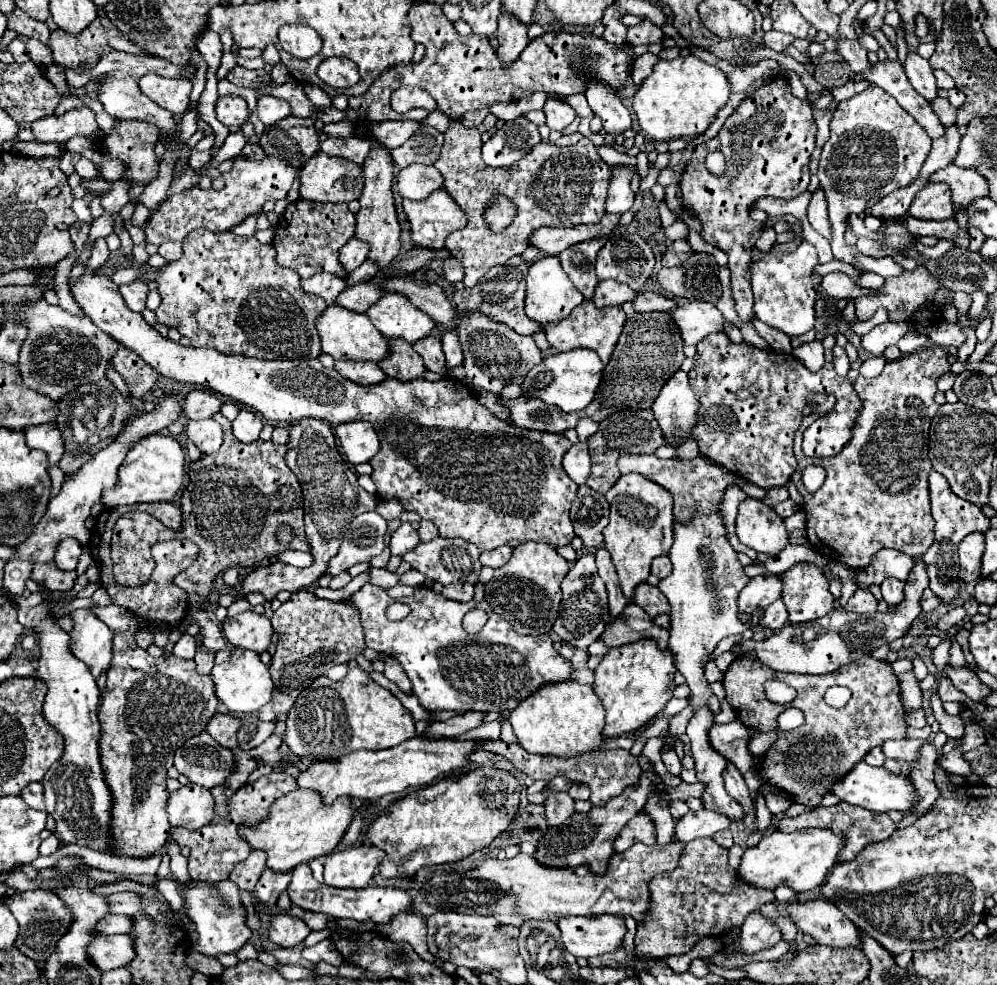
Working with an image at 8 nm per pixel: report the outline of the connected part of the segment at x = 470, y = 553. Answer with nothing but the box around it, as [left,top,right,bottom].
[401,536,481,586]

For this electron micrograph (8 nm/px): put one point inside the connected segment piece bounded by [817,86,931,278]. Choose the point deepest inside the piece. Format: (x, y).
(875, 148)

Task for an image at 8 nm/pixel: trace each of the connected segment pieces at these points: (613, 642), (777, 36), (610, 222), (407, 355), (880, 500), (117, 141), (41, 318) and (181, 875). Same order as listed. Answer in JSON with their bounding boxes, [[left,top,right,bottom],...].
[[603,604,669,650],[763,30,793,52],[529,214,619,256],[379,338,425,380],[791,346,949,570],[97,120,159,184],[17,298,119,400],[165,840,191,886]]

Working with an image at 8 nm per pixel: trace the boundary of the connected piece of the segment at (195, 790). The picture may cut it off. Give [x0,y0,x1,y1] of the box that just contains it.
[169,784,215,828]

